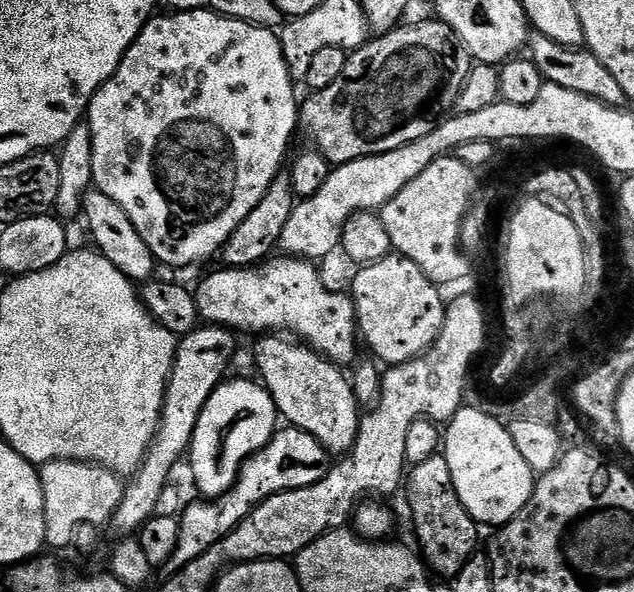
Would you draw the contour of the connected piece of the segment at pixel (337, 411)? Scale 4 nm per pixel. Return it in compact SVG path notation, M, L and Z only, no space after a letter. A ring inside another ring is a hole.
M269 333L258 339L261 340L253 355L257 358L257 371L261 374L259 379L273 398L278 416L288 426L311 433L311 437L315 437L315 441L319 441L330 456L344 456L357 443L362 417L353 384L346 372L344 375L341 372L344 370L338 364L300 341L277 333Z

